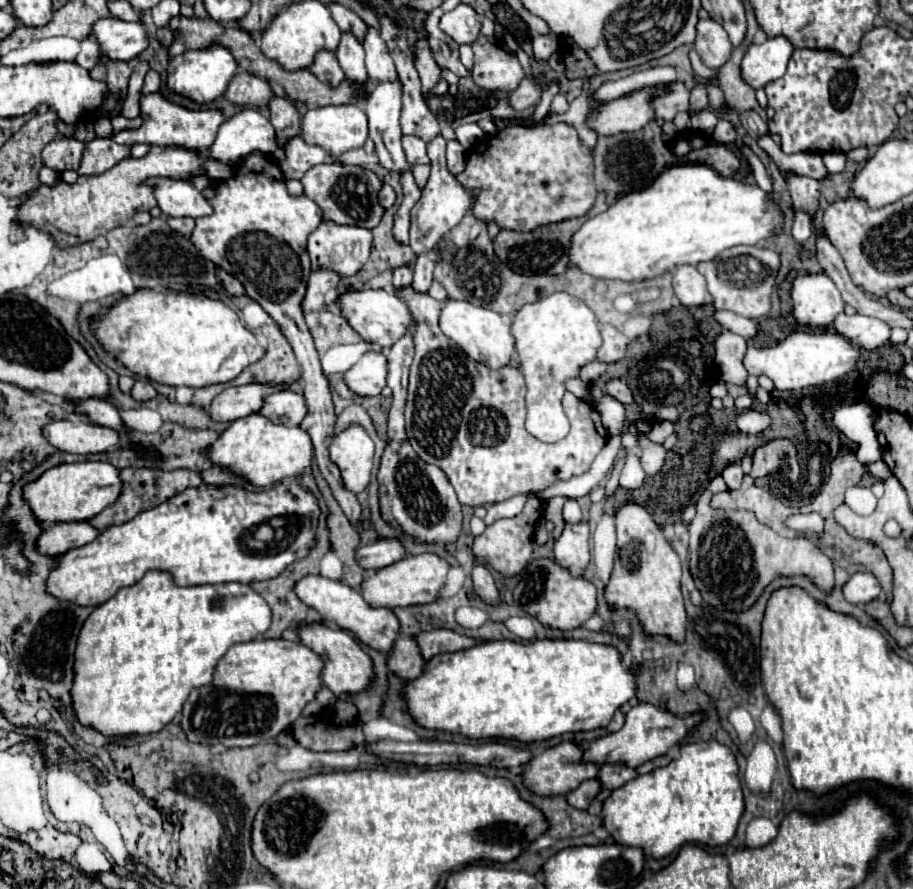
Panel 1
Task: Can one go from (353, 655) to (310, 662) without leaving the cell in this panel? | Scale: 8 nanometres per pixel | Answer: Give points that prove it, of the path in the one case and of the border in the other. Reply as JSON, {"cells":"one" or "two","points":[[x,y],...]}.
{"cells":"two","points":[[298,640],[302,645],[308,647],[308,649],[313,649],[314,653],[317,653],[322,658],[323,667],[321,672],[321,678],[323,684]]}

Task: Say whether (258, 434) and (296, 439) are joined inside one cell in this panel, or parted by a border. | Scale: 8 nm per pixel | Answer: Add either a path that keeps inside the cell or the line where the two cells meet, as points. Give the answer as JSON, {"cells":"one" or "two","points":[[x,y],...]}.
{"cells":"one","points":[[259,447],[284,444]]}

